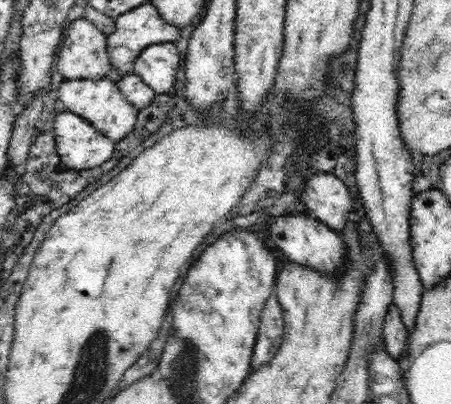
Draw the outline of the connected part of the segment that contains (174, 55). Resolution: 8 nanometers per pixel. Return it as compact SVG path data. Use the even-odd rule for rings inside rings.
M175 42L147 46L134 62L134 73L154 90L155 95L170 92L181 54Z

